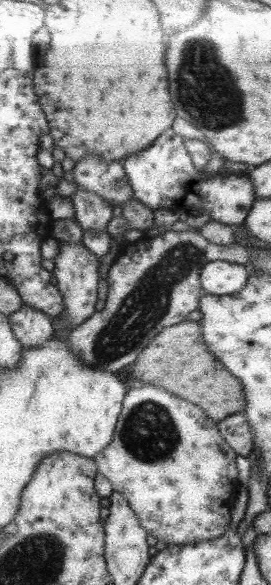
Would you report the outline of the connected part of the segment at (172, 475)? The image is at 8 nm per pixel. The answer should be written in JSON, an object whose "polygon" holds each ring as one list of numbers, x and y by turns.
{"polygon":[[131,384,125,391,109,444,91,458,113,491,122,494,139,524,167,545,195,544,221,536,230,523,230,509,237,487,233,452,219,434,215,421,193,406,152,384]]}

